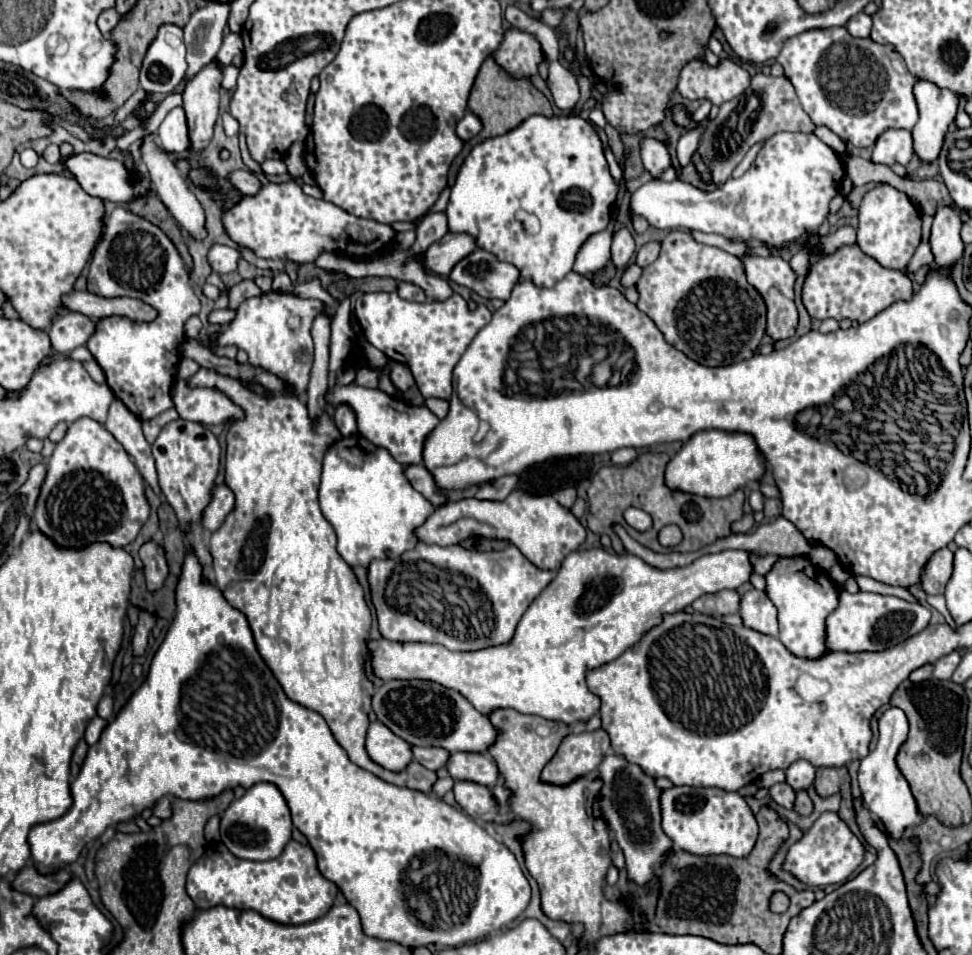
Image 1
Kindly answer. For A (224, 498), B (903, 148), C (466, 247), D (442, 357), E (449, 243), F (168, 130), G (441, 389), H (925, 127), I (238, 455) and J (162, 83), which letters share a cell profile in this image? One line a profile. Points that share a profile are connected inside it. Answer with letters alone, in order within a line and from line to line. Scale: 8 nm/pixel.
A
B
C E
D G
F
H
I
J

